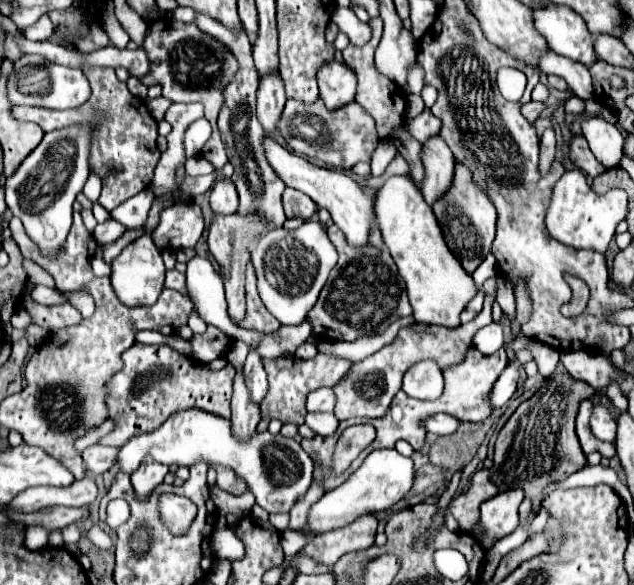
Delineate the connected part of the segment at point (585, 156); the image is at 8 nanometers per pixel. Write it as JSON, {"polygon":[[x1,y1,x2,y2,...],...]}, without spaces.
{"polygon":[[573,136,573,138,571,138,571,152,569,152,569,158,571,158,571,162,573,162,579,170,583,170,585,174,589,174,589,176,593,176,593,178,606,170,595,158,591,150,589,150,587,140,581,138,581,136]]}

